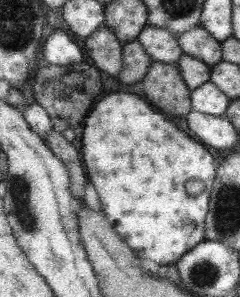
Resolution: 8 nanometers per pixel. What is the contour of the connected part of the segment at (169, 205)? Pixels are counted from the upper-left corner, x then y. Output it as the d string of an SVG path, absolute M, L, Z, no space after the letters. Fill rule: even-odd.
M113 93L97 101L85 123L81 151L87 177L99 193L103 211L115 221L115 229L127 237L127 245L141 259L169 266L205 239L203 219L217 175L213 155L203 145L187 137L171 121L167 123L161 113L155 113L151 105L131 93ZM189 179L203 179L205 191L195 197L189 195L185 189ZM183 217L191 217L195 223L183 227Z

